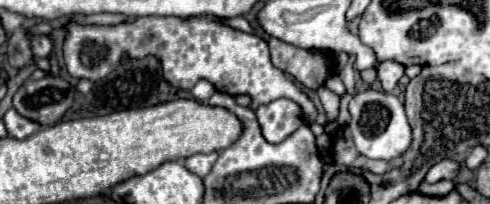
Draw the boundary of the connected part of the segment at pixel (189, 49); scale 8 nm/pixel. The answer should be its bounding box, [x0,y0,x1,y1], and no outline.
[64,16,316,124]

